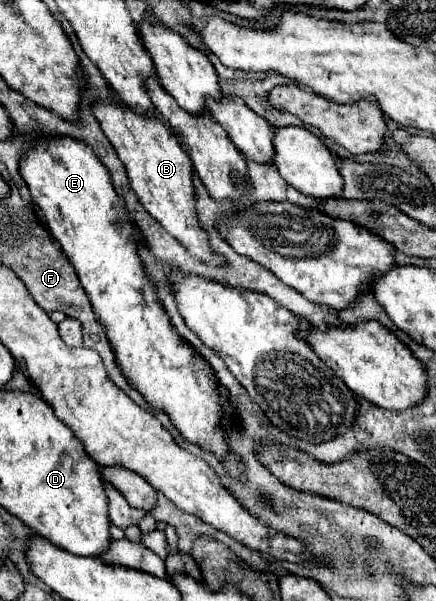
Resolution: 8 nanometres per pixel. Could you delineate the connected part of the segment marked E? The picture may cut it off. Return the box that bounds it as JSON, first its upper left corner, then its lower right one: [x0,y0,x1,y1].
[18,134,242,478]

